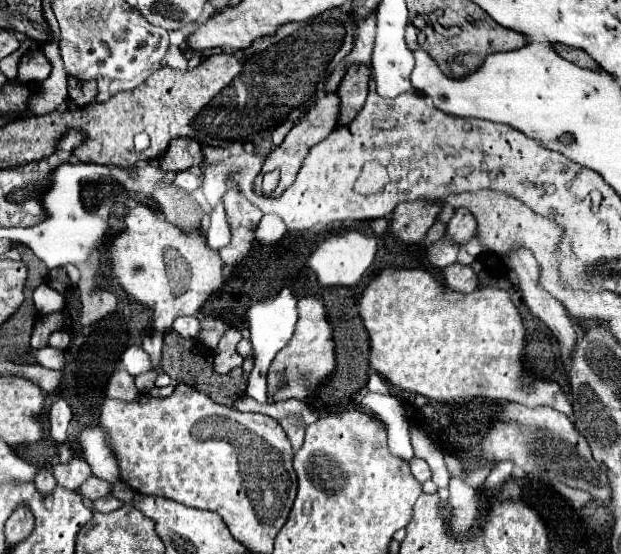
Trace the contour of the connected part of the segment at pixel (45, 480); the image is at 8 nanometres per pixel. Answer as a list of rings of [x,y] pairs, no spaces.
[[[43,467],[43,473],[39,473],[39,477],[35,477],[35,487],[41,495],[49,495],[57,487],[51,473],[47,473],[47,467]]]

